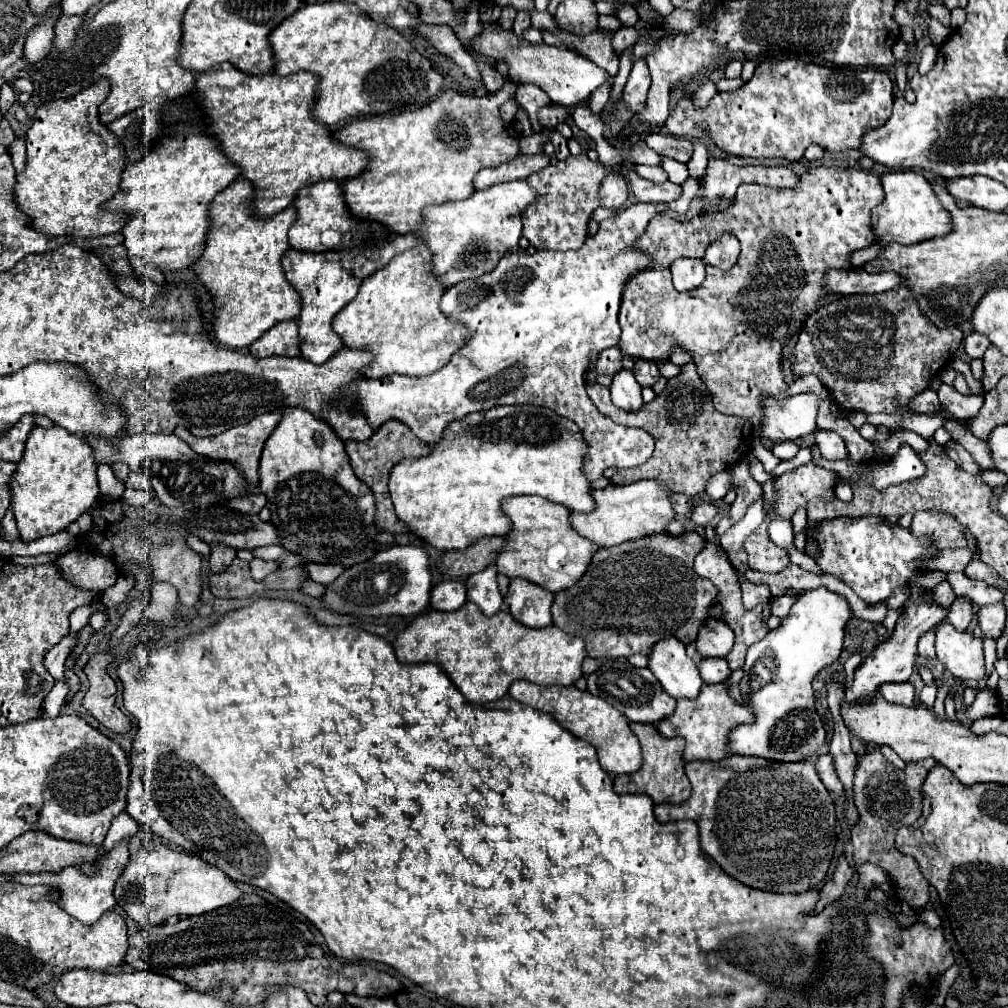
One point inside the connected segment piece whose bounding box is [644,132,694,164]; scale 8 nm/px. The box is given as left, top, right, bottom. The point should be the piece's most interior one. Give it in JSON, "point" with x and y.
{"point":[680,149]}

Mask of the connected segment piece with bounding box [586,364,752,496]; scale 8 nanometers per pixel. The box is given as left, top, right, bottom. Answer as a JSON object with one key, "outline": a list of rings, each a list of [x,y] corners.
{"outline":[[[684,364],[682,372],[676,378],[670,378],[666,388],[636,412],[626,412],[614,406],[610,400],[610,390],[602,384],[586,384],[586,390],[604,416],[622,426],[638,426],[652,434],[656,442],[656,450],[646,464],[634,470],[618,470],[612,476],[612,484],[616,486],[634,484],[638,480],[658,480],[670,492],[696,496],[704,492],[704,486],[712,474],[738,462],[738,444],[740,458],[744,458],[752,448],[752,426],[748,426],[746,418],[726,416],[714,408],[712,396],[704,388],[694,364]]]}

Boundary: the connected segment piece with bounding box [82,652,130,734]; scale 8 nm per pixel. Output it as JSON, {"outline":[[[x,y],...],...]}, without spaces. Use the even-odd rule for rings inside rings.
{"outline":[[[112,652],[96,654],[84,668],[90,688],[82,700],[84,708],[108,730],[116,734],[126,734],[130,730],[128,718],[116,706],[116,684],[108,674],[108,666],[114,662]]]}

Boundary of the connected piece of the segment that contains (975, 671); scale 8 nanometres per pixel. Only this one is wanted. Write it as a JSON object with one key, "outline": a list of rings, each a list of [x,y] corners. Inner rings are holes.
{"outline":[[[940,622],[936,626],[934,646],[938,660],[956,678],[982,680],[986,676],[982,638],[970,632],[958,632],[950,622]]]}

